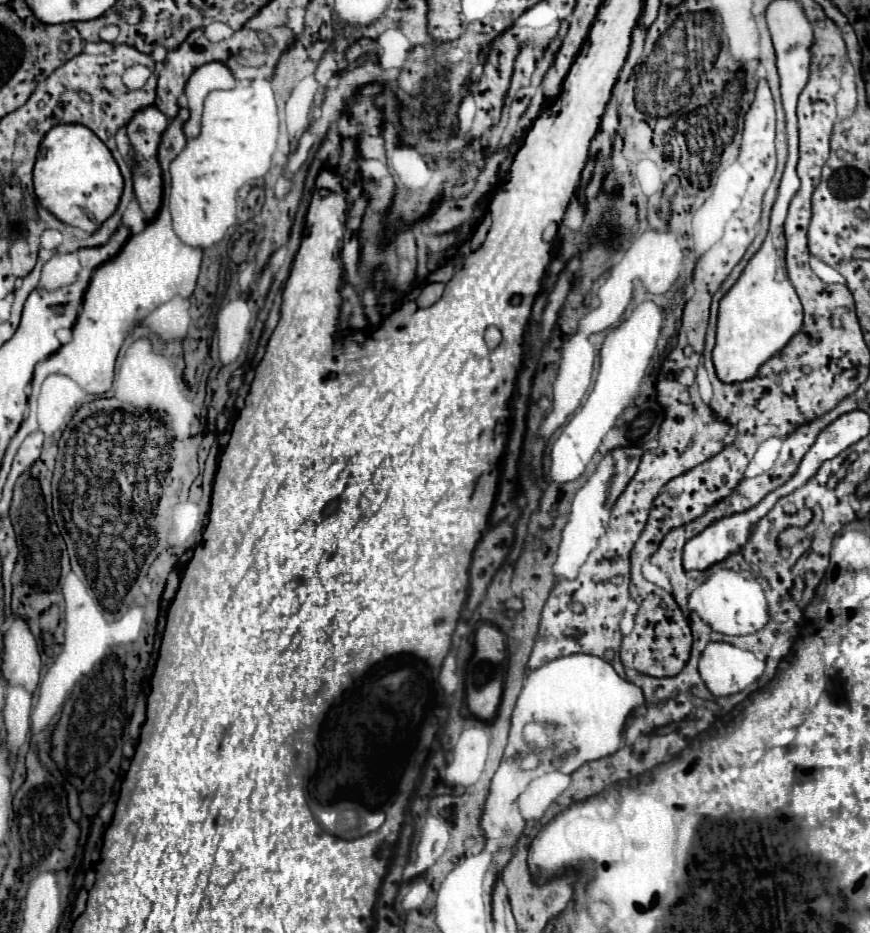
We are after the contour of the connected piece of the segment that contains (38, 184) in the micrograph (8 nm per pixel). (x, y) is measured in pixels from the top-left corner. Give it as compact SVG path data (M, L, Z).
M55 125L45 135L43 153L33 169L33 185L39 203L67 225L93 233L119 205L123 175L107 145L85 125Z

